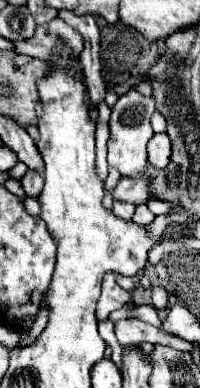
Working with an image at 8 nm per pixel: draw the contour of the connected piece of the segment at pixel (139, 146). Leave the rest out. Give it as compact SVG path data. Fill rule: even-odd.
M129 90L125 96L117 100L117 104L111 110L111 136L109 136L109 166L117 168L121 176L135 176L147 170L147 142L153 136L151 128L151 114L155 112L155 100L151 96L143 96L137 90Z

